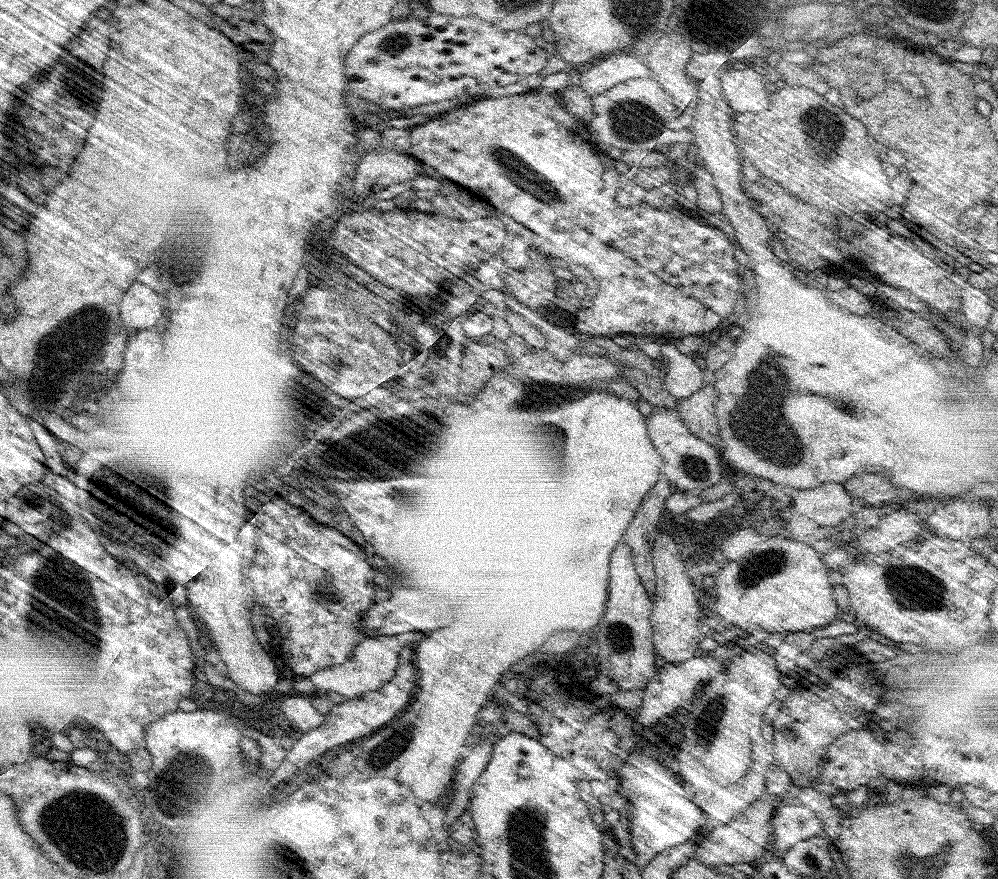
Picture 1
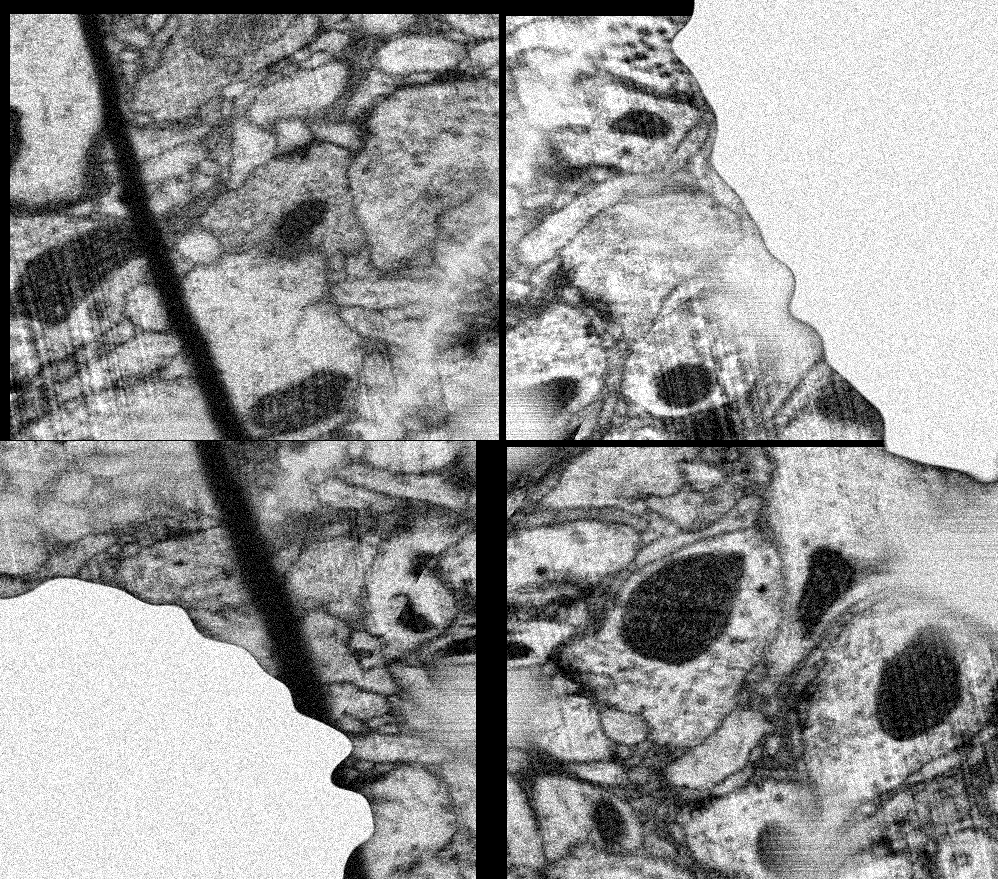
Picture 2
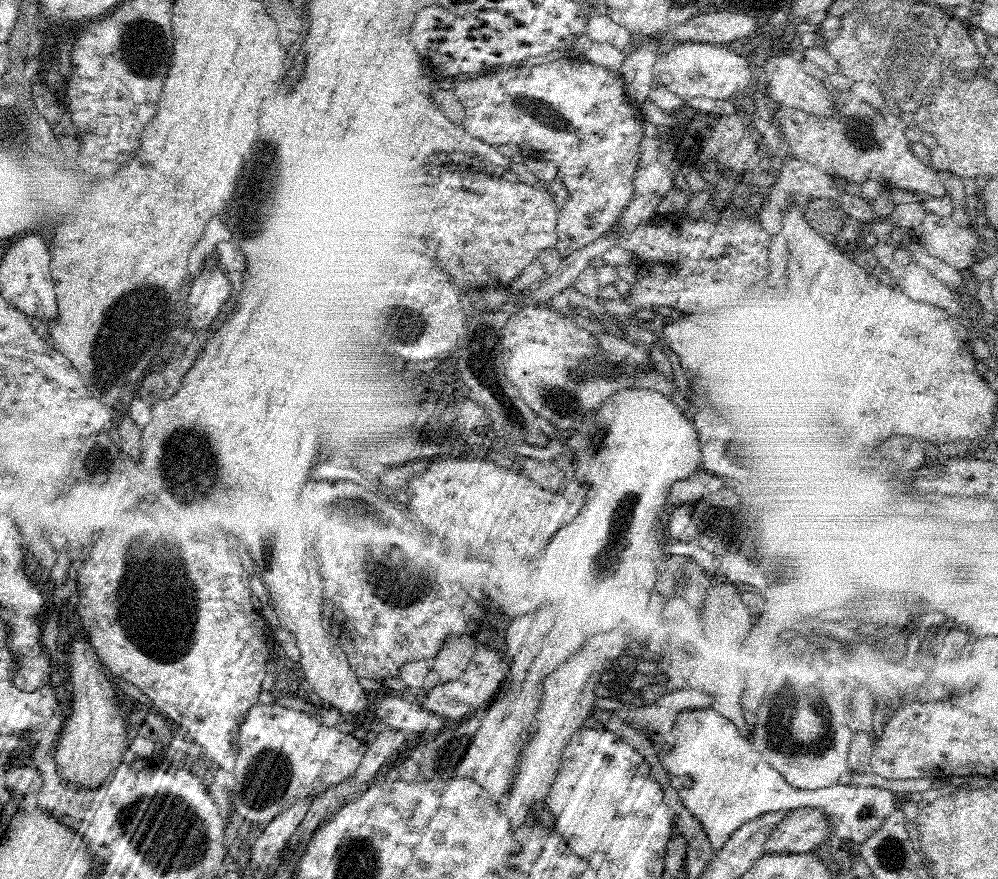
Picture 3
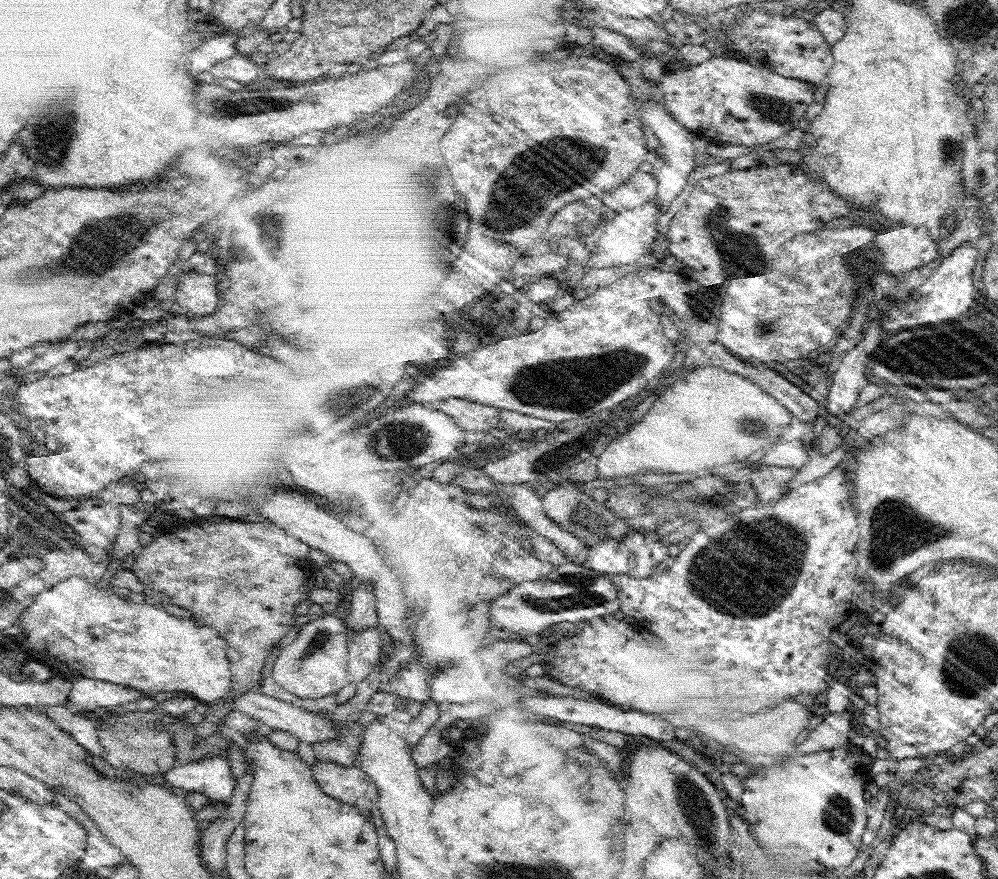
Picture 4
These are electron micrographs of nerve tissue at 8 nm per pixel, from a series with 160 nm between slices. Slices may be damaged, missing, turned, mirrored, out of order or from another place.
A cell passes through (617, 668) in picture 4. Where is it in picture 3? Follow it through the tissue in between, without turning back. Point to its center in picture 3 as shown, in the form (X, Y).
(454, 700)

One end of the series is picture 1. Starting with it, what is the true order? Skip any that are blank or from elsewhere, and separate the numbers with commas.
1, 3, 2, 4

